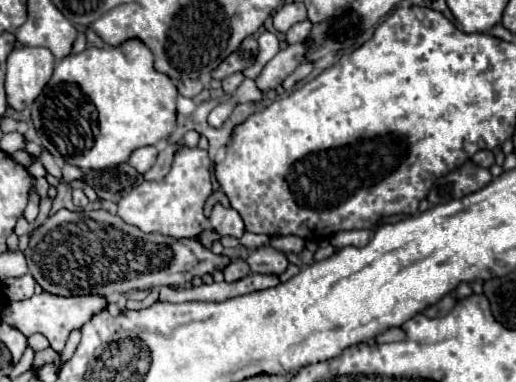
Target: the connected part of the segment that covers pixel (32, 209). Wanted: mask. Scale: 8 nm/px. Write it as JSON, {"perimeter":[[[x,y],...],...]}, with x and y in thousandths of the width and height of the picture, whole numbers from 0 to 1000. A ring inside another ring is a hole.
{"perimeter":[[[62,471],[56,526],[47,552],[47,568],[54,581],[64,581],[76,558],[78,516],[70,500],[68,479]]]}

